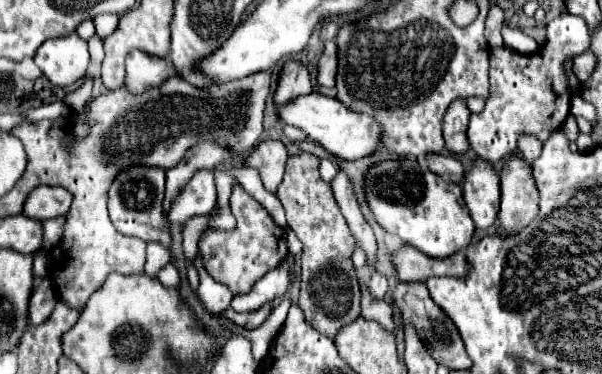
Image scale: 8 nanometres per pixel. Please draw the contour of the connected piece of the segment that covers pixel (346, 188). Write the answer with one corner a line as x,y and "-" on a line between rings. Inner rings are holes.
342,168
338,170
338,174
332,180
332,190
334,190
334,198
340,206
352,234
356,236
360,248
368,254
368,264
374,266
374,262
376,262
376,236
374,236
370,224
366,222
366,218
360,210
360,204
358,204
358,198
354,194
352,182

